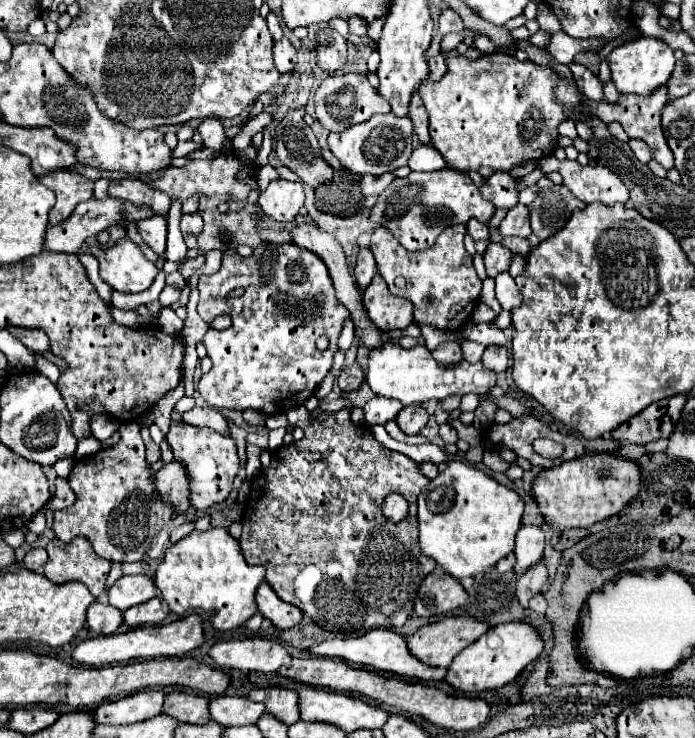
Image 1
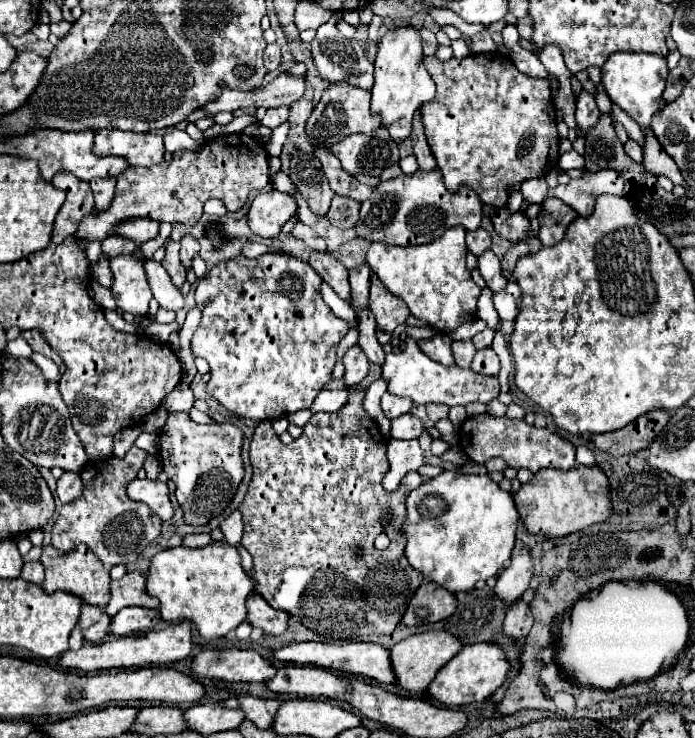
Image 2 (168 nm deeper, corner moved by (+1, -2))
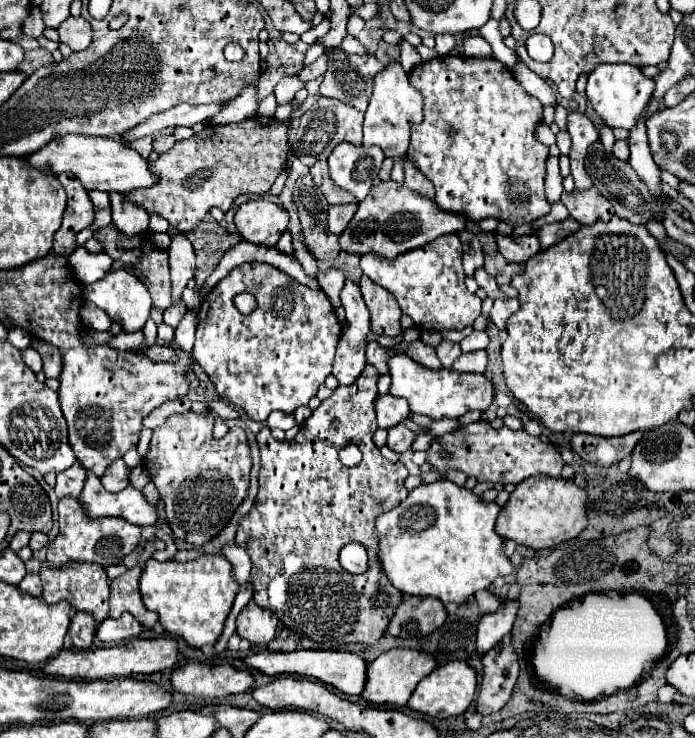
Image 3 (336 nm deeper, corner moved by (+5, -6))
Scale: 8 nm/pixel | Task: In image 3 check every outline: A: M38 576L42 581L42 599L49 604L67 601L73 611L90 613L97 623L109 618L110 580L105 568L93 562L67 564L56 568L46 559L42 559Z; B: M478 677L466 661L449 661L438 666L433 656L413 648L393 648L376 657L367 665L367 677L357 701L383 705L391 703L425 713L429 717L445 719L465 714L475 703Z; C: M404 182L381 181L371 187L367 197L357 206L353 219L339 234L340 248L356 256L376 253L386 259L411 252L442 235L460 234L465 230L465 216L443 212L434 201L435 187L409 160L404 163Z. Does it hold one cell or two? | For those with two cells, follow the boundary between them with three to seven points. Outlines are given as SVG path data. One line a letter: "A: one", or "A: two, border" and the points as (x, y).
A: one
B: two, border (437, 666), (416, 685), (406, 704)
C: two, border (403, 184), (412, 191), (433, 200)

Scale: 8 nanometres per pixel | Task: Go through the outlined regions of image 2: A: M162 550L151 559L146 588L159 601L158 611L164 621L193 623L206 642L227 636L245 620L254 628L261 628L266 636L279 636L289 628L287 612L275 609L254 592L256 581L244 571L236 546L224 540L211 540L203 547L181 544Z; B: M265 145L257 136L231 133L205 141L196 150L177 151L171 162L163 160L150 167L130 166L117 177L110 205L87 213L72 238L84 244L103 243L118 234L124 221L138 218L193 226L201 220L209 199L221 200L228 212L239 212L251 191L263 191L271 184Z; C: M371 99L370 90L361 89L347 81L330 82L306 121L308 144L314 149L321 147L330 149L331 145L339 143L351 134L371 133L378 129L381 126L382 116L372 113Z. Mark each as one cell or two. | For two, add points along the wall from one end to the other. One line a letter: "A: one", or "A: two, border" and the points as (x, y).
A: two, border (253, 591), (245, 600), (247, 619)
B: one
C: one

